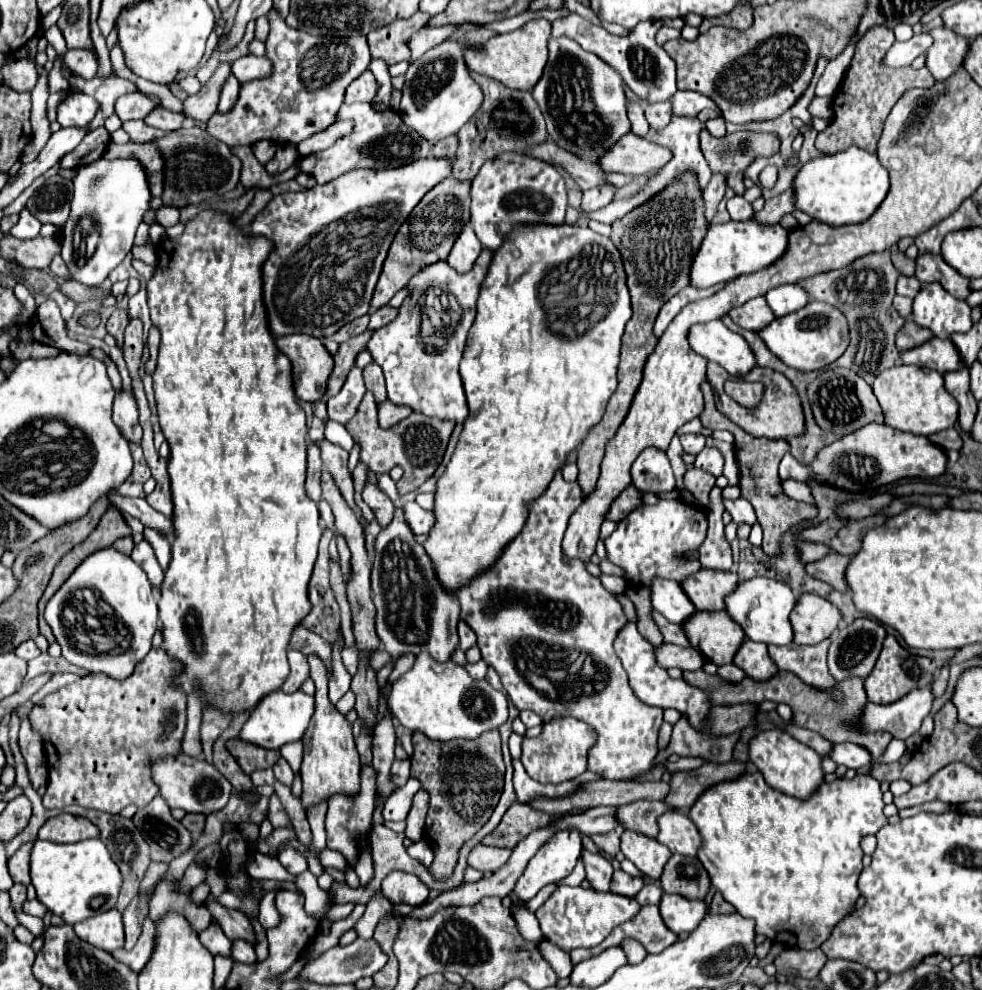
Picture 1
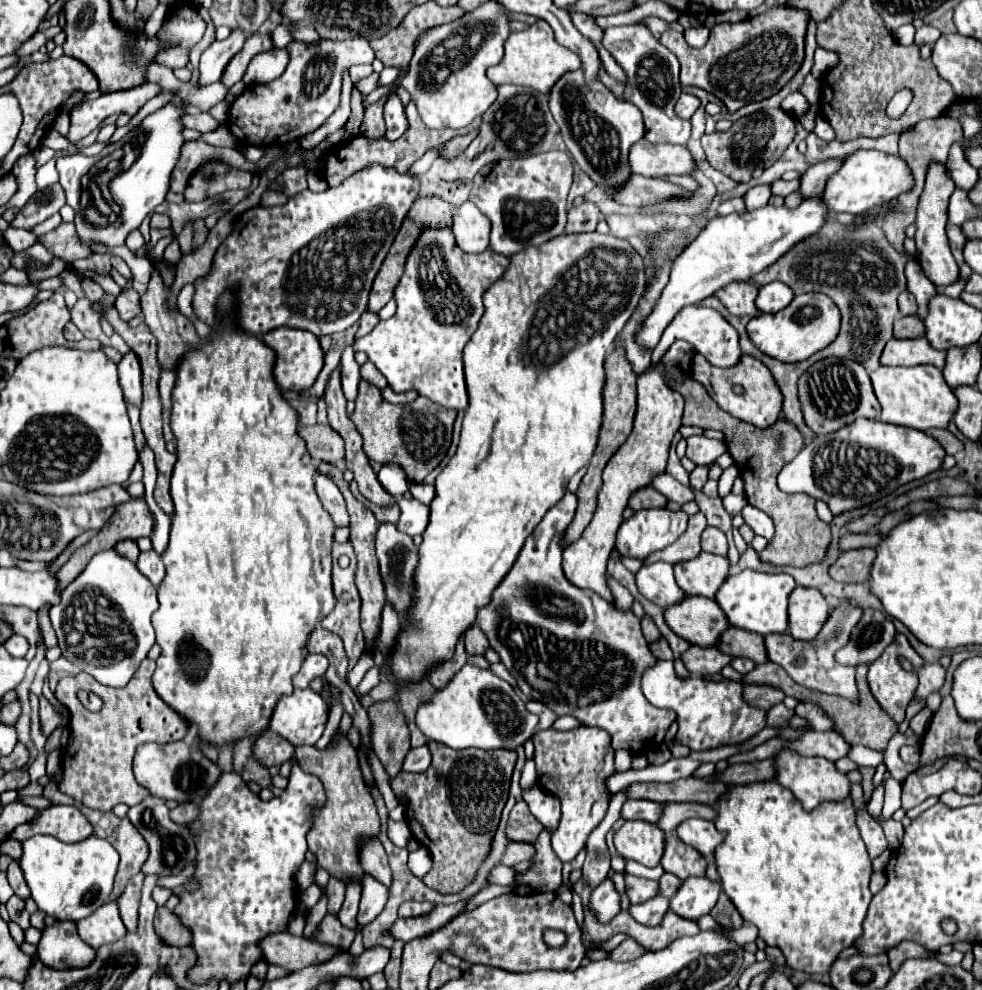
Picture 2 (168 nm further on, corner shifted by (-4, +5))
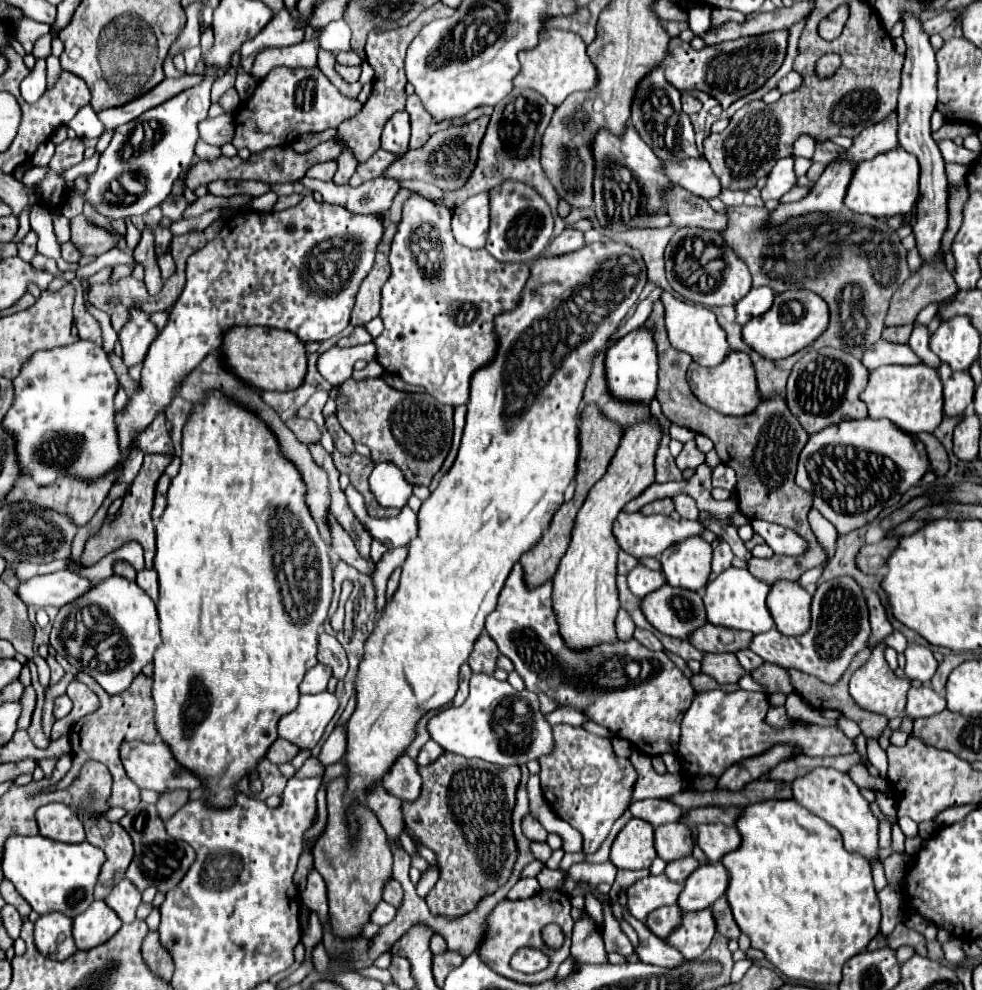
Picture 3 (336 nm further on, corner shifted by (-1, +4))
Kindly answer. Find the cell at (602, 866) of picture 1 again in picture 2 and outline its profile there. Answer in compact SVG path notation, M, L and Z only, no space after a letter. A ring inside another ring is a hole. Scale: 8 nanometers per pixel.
M607 879L597 889L593 889L591 907L595 909L595 917L599 917L599 921L611 921L611 917L615 917L621 911L619 895L615 891L613 881Z

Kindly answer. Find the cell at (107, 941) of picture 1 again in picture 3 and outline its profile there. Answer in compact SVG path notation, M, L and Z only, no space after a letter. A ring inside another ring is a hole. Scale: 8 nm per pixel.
M94 902L84 914L78 914L72 924L72 934L78 950L90 950L100 946L100 942L108 942L118 930L122 922L112 914L112 908L104 902Z

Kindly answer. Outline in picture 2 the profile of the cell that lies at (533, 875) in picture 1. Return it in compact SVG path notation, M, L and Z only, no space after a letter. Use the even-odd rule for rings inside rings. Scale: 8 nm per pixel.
M579 727L571 731L545 729L533 737L539 785L561 801L561 823L551 837L553 851L565 863L585 847L589 833L603 821L609 807L607 777L615 773L611 737L599 727Z

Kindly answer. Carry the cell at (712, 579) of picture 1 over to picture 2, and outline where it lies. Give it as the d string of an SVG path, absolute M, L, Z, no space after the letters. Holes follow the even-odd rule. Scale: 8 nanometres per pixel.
M701 551L695 559L675 563L673 571L683 593L713 599L729 575L729 561L727 557Z

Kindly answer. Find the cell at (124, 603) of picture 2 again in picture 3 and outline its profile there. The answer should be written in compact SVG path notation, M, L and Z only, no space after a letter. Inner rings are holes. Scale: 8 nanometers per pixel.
M112 574L92 584L80 598L62 606L52 622L50 634L50 646L74 668L92 674L108 694L124 692L142 668L152 662L158 644L160 630L156 604L136 582L130 582L120 574ZM90 610L100 610L104 620L90 618Z

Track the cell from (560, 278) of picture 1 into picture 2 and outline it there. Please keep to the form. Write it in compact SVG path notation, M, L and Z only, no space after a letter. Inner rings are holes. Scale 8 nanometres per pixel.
M597 231L593 233L579 233L579 235L559 235L557 239L547 241L539 247L527 247L525 251L511 257L511 265L505 271L505 277L493 283L485 295L485 315L479 323L479 329L473 333L469 343L465 345L463 361L465 361L465 381L469 389L469 407L465 411L463 429L461 429L461 441L457 447L455 457L447 463L447 467L437 475L435 481L435 499L429 505L429 525L423 531L423 541L419 545L419 565L415 567L415 601L407 613L403 613L401 621L401 633L397 637L397 645L391 651L391 675L397 683L421 683L427 679L429 671L445 661L449 661L455 653L455 645L461 639L461 635L475 625L477 611L491 601L493 589L503 581L503 577L513 567L525 539L533 533L533 529L539 525L543 515L565 495L569 479L581 469L589 465L591 453L597 445L597 435L601 429L601 417L603 417L603 383L605 383L605 355L615 343L617 335L633 315L639 299L643 297L647 287L647 275L643 257L625 241L617 239L613 235L601 235ZM609 305L609 311L603 313L601 309Z

